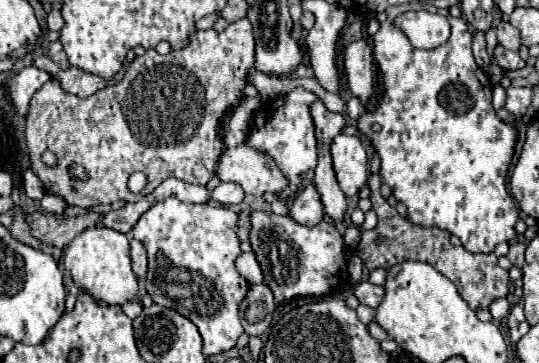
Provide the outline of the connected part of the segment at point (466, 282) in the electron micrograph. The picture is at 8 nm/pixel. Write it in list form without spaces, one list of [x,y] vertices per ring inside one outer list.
[[[370,175],[368,187],[370,187],[372,209],[378,215],[378,225],[372,231],[362,231],[362,241],[356,249],[356,253],[370,271],[376,267],[390,269],[392,265],[396,265],[404,259],[406,261],[424,261],[456,285],[460,297],[470,305],[470,309],[488,307],[492,299],[508,295],[508,283],[510,283],[508,271],[498,267],[498,259],[494,253],[488,253],[488,255],[470,253],[462,245],[452,245],[448,231],[436,229],[436,227],[420,227],[420,225],[408,221],[406,217],[398,215],[398,211],[394,207],[390,207],[388,201],[380,195],[380,177],[378,175]]]

